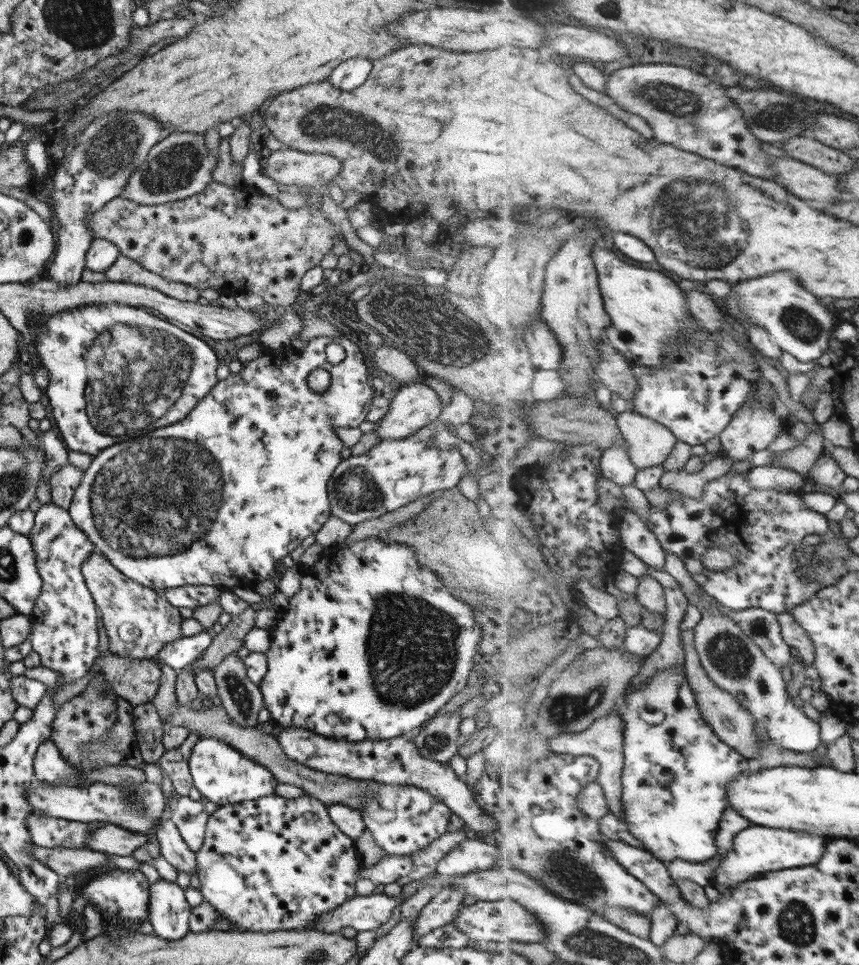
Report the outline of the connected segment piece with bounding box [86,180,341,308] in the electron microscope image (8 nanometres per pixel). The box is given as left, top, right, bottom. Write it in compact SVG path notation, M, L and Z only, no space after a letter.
M213 180L201 192L178 201L142 205L128 198L112 198L86 218L86 225L93 232L93 239L112 242L121 255L165 280L198 290L212 288L232 297L240 292L250 292L260 296L267 304L286 308L296 308L297 301L302 297L301 277L306 270L319 264L323 255L332 249L333 237L341 234L338 226L325 219L314 205L287 209L265 193L251 196L249 185L247 190L239 190Z

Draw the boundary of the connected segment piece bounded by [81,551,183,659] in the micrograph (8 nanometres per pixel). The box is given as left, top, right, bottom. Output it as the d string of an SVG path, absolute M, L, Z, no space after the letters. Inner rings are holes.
M99 552L85 558L81 575L106 630L107 652L130 659L149 659L164 644L183 637L179 629L183 618L177 609L161 600L154 589L141 586L115 570Z

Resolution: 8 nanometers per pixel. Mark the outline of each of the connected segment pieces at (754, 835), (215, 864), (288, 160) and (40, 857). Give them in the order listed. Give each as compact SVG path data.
M753 824L735 837L734 847L714 873L713 886L720 892L733 890L742 882L790 868L816 865L828 850L829 839L819 833L794 831Z
M271 794L217 806L213 813L208 814L203 842L195 852L198 891L205 902L239 931L269 933L308 929L325 912L333 911L353 898L360 860L352 839L331 822L326 807L305 794L299 798Z
M280 148L275 152L270 152L265 159L265 169L261 173L274 180L280 189L284 186L293 184L297 186L305 186L305 188L315 188L320 190L332 180L334 176L341 170L342 162L330 154L306 153L289 148Z
M30 846L30 854L60 877L73 876L89 868L107 868L108 858L89 848L53 848Z

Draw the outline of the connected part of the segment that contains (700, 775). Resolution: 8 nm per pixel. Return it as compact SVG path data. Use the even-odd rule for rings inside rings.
M686 665L663 669L644 684L637 692L627 697L627 709L619 709L624 726L623 804L626 810L627 830L642 842L643 849L652 852L665 864L682 858L689 862L705 862L717 856L716 836L721 818L729 808L728 784L739 773L749 771L754 763L728 743L705 722L698 698L688 681ZM637 705L648 710L661 710L664 720L661 724L649 724L639 718Z

